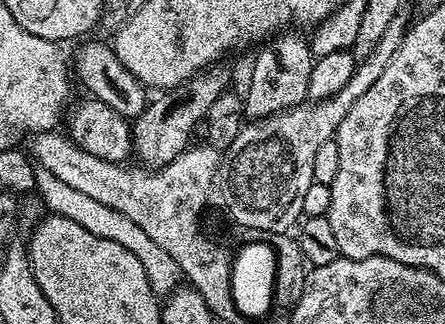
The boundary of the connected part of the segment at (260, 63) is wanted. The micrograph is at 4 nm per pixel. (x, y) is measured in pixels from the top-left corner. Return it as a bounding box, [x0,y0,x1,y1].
[243,32,314,119]

